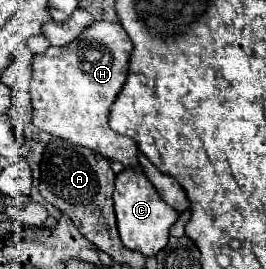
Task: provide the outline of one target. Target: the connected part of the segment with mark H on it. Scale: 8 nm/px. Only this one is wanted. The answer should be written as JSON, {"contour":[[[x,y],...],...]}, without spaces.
{"contour":[[[99,19],[85,27],[67,47],[49,47],[41,57],[35,55],[29,87],[33,125],[55,137],[63,137],[73,145],[95,149],[103,157],[119,161],[125,167],[139,165],[135,141],[117,135],[107,123],[109,107],[127,79],[131,49],[133,43],[119,23]]]}

